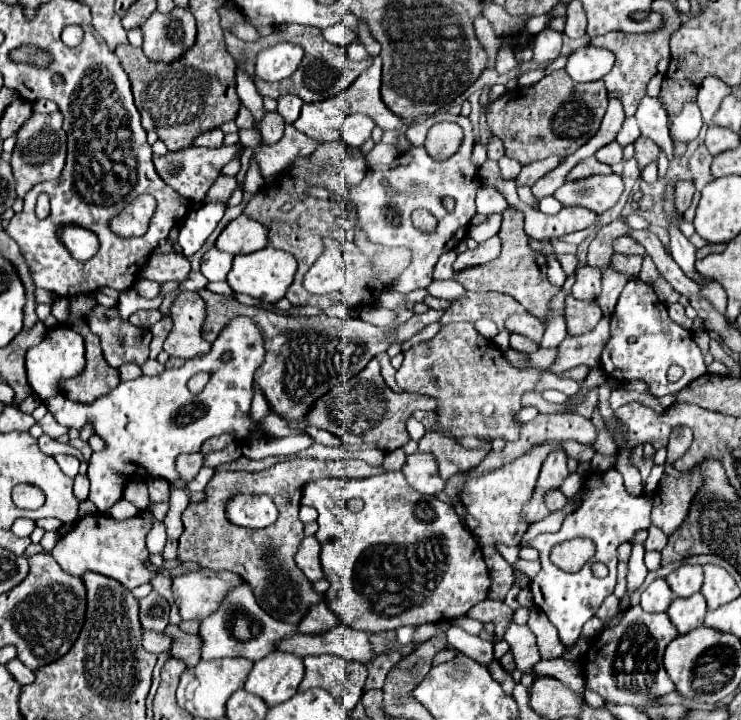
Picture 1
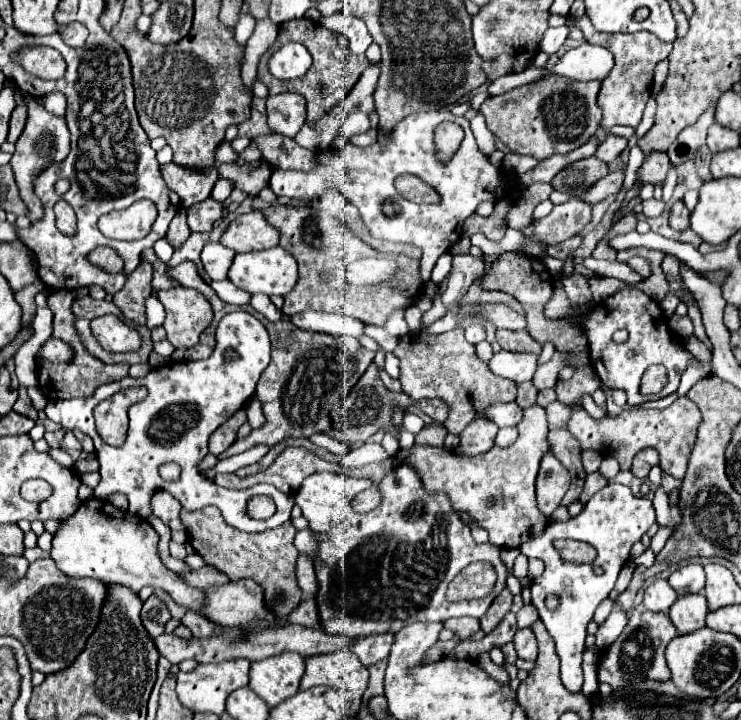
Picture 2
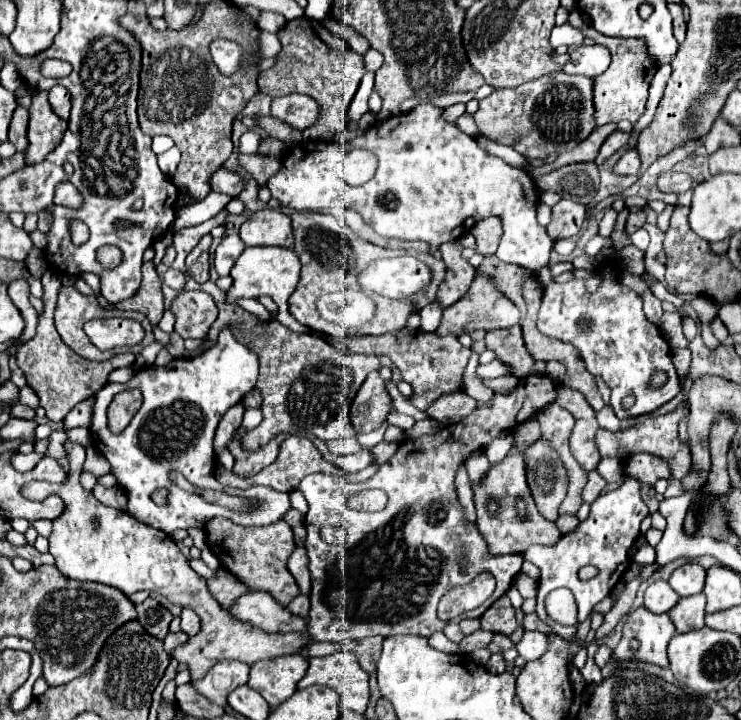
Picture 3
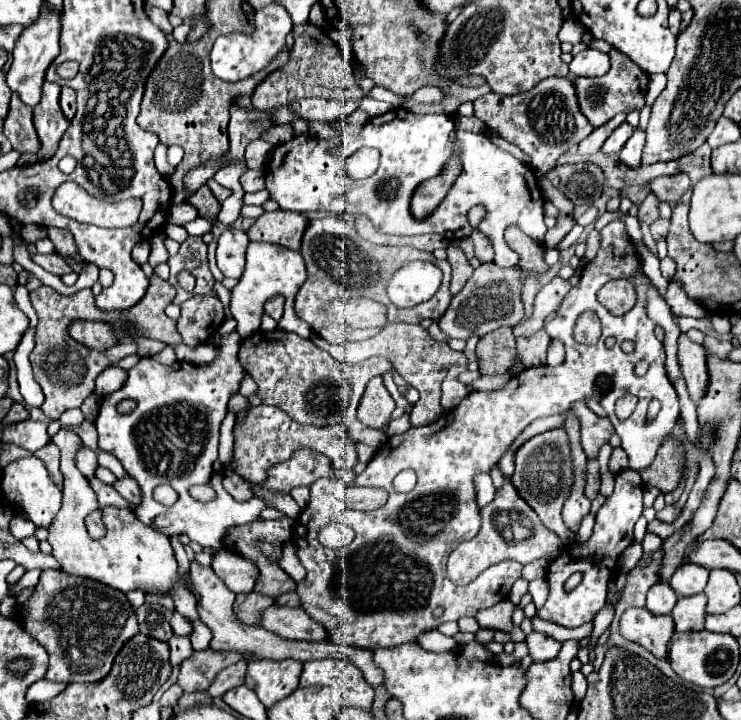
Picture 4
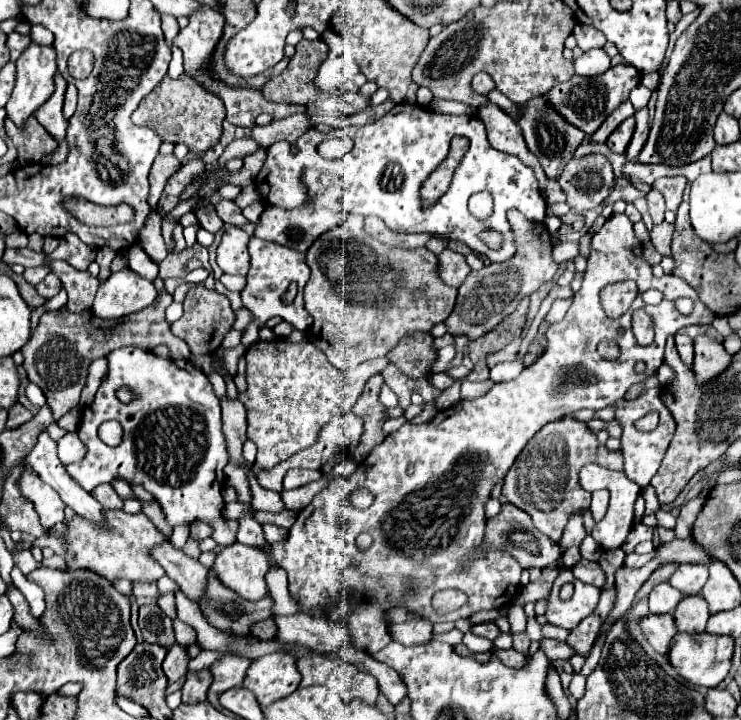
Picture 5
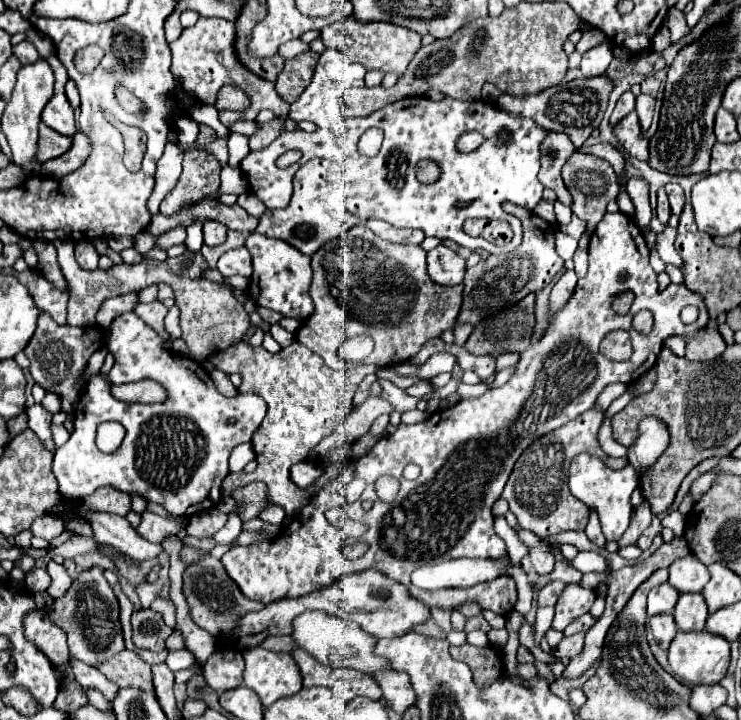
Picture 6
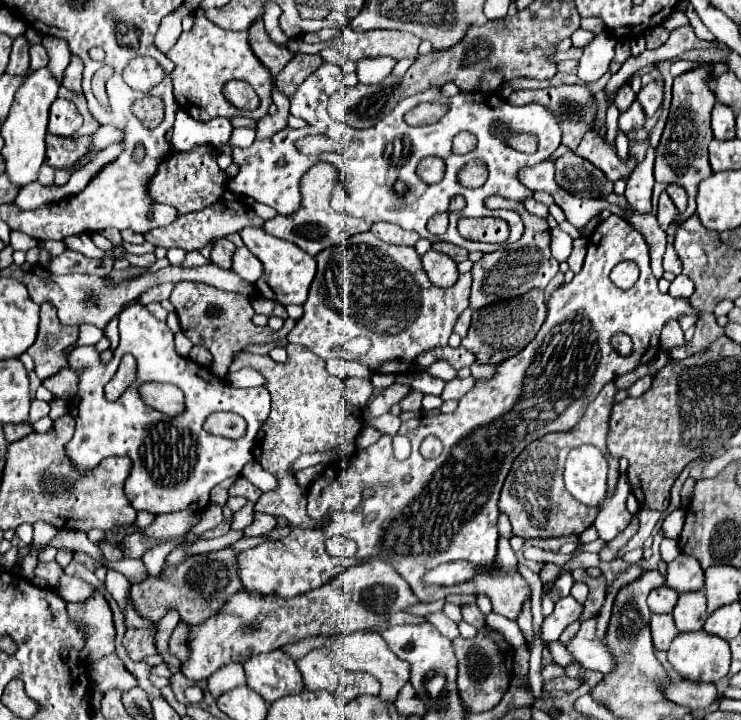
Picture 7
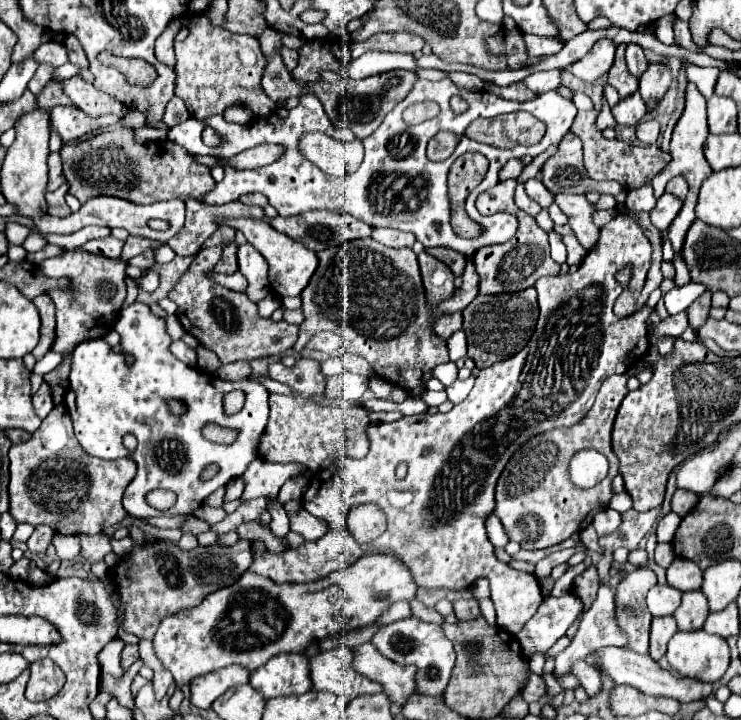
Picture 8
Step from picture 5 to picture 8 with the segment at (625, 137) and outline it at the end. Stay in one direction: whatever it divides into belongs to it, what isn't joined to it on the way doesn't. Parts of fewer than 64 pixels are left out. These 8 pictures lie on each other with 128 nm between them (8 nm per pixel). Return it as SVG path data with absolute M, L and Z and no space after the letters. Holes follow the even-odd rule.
M634 92L630 98L622 98L616 106L612 106L612 116L618 124L638 124L646 114L646 104L640 94ZM646 184L644 188L628 192L626 208L630 212L650 212L654 208L654 204L656 204L656 198L654 198L653 188L650 184Z

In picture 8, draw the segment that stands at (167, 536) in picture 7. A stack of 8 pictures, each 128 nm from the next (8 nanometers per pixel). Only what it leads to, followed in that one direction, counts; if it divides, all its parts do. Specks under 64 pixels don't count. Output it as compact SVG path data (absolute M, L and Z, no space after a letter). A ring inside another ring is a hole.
M194 516L182 526L182 532L192 532L192 534L200 534L200 532L208 532L208 530L210 530L210 526L204 520L194 518Z

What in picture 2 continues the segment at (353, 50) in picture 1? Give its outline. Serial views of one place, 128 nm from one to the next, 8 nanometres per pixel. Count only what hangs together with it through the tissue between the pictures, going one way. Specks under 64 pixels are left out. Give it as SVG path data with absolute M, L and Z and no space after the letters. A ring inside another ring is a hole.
M336 12L328 18L320 18L320 24L332 32L342 34L344 38L348 38L350 42L350 50L354 50L356 54L364 54L366 48L372 44L372 36L366 28L366 24L346 12Z

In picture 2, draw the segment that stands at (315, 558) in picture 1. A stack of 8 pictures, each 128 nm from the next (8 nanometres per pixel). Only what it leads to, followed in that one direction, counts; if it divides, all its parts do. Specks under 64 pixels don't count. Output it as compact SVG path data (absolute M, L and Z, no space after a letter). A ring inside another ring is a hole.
M300 530L300 532L296 534L294 546L298 548L298 552L304 552L304 554L308 554L308 556L312 558L318 540L320 540L320 536L314 536L310 530Z

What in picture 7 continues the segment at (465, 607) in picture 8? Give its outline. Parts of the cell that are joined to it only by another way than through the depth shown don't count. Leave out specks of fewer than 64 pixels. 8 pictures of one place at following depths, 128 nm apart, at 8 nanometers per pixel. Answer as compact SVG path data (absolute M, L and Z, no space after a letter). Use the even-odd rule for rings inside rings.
M468 604L468 606L462 606L462 620L476 626L476 628L482 628L484 626L484 614L480 612L480 608L476 604Z

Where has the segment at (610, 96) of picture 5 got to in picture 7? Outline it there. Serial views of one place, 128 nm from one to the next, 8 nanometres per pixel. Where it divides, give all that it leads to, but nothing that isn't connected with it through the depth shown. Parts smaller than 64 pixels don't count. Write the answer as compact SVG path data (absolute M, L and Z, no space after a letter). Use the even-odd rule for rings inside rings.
M576 84L576 86L556 86L556 88L544 88L544 90L518 90L514 92L510 98L508 98L510 104L516 104L516 106L524 106L524 104L530 104L530 102L538 102L538 104L544 104L544 106L550 106L552 114L560 120L562 124L562 146L566 146L568 150L576 150L584 132L592 128L592 122L594 122L594 116L596 116L596 100L594 96L590 94L590 90L584 86L584 84Z

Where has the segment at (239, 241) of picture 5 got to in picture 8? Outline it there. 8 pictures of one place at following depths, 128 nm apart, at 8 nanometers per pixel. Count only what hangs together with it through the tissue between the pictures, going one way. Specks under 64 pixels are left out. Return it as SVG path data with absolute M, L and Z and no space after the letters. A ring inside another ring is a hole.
M248 242L238 246L238 270L246 276L248 280L248 298L252 302L260 302L268 292L270 292L270 282L268 282L268 270L264 258L250 246Z

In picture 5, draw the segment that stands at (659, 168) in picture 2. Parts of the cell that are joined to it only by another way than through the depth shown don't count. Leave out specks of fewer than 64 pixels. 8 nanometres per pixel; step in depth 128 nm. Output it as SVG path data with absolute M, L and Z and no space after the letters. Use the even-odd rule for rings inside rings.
M674 176L674 178L660 178L654 182L654 188L660 190L666 198L666 206L668 210L678 210L680 202L682 202L682 194L686 188L686 178L684 176Z

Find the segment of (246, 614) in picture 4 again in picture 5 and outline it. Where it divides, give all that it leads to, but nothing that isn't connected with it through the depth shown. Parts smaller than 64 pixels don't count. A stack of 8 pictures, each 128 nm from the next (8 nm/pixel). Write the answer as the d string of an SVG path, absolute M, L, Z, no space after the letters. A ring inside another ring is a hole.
M272 618L268 622L258 622L258 624L252 626L252 634L260 636L262 640L272 640L276 636L276 632L278 630L276 630L276 624L274 624Z

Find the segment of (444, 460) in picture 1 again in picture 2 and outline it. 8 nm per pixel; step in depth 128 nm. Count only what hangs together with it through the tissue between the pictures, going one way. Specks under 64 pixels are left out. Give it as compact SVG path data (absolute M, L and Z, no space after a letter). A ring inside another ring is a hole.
M476 418L464 432L462 432L462 442L460 442L460 456L476 456L494 446L496 432L494 422L486 418ZM430 424L430 426L424 426L424 428L416 434L416 444L440 446L444 438L446 438L446 428L440 426L440 424Z

